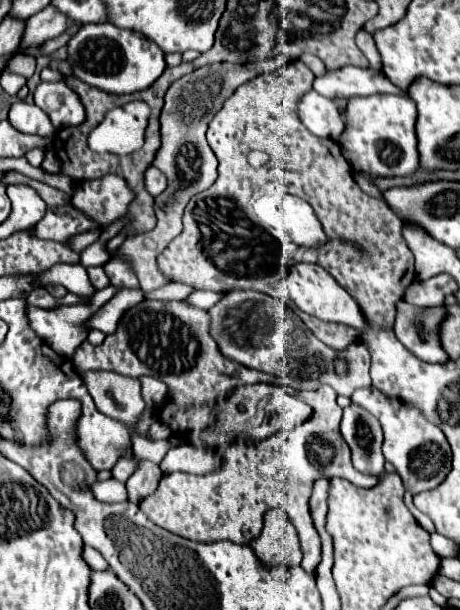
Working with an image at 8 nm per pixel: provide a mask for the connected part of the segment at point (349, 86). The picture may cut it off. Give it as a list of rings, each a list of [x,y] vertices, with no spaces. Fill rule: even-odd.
[[[346,66],[340,70],[326,72],[322,78],[316,78],[313,81],[312,87],[318,94],[322,94],[326,98],[336,98],[336,96],[352,98],[352,96],[370,96],[370,94],[404,94],[396,84],[390,84],[390,80],[380,70],[358,68],[358,66]]]

